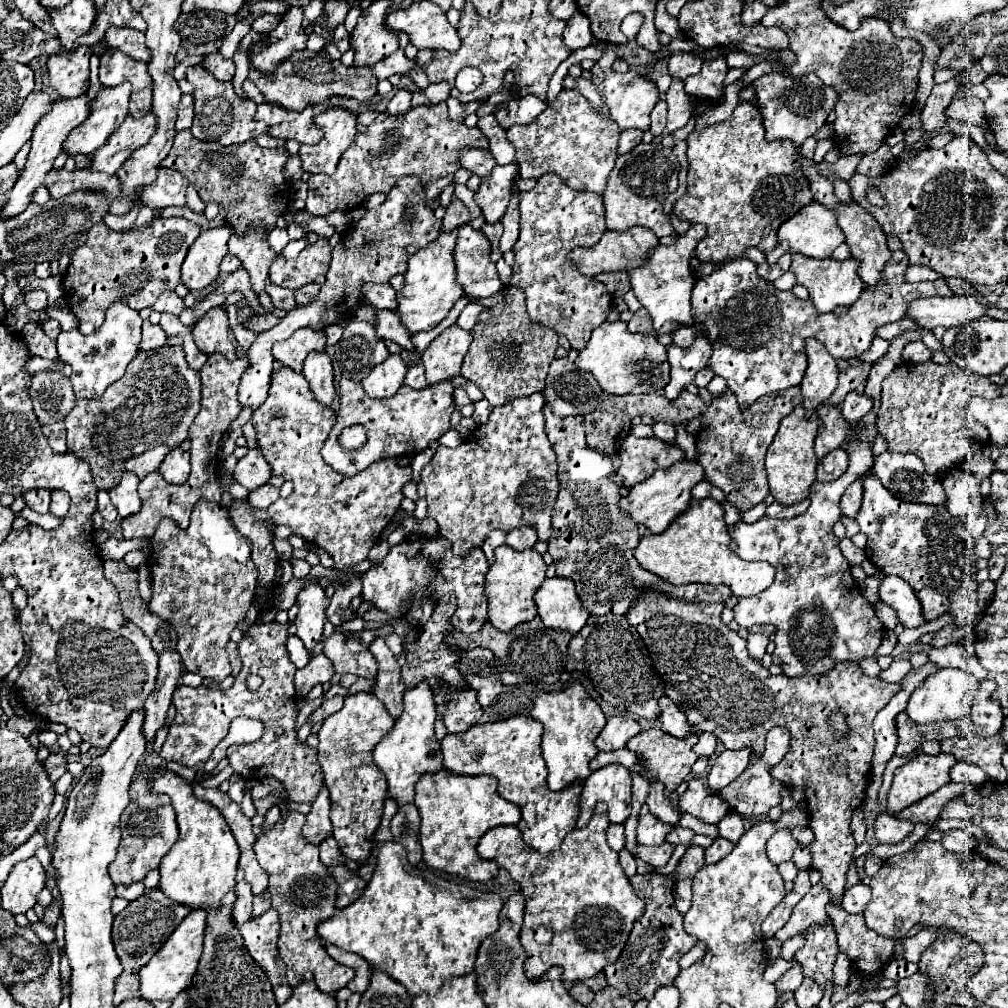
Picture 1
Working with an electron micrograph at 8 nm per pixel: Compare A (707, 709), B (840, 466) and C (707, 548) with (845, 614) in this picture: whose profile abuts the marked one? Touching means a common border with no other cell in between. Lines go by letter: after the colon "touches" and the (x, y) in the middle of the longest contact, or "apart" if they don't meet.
A: touches (820, 675)
B: touches (842, 473)
C: touches (751, 560)

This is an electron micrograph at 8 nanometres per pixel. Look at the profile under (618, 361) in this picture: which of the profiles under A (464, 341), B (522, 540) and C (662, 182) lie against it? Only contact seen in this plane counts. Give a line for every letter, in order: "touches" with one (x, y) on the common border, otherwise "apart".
A: apart
B: apart
C: apart

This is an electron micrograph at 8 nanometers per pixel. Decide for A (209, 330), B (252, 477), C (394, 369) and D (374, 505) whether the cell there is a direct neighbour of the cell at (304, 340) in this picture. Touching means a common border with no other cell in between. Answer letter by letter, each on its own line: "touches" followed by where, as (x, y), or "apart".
A: apart
B: apart
C: apart
D: touches (293, 370)

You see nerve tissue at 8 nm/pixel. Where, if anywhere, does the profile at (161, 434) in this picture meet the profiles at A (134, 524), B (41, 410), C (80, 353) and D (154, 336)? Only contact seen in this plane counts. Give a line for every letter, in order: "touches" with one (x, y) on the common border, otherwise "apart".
A: touches (200, 404)
B: touches (65, 426)
C: touches (112, 383)
D: touches (153, 348)

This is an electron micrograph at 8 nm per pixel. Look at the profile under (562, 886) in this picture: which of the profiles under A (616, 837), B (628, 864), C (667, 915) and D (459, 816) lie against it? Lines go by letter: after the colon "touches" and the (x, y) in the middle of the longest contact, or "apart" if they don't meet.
A: touches (606, 840)
B: touches (622, 866)
C: touches (633, 924)
D: touches (480, 839)

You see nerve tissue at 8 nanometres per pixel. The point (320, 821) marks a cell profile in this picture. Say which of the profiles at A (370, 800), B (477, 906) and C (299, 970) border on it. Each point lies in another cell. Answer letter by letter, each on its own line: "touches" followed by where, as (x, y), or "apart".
A: touches (329, 810)
B: apart
C: touches (304, 836)

